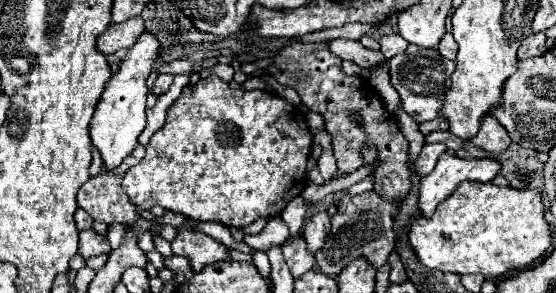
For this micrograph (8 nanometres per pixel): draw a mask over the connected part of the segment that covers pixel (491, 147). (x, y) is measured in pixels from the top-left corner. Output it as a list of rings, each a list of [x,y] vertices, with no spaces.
[[[486,116],[482,120],[480,132],[472,138],[472,142],[490,154],[500,154],[512,144],[508,132],[504,130],[504,126],[494,116]]]

